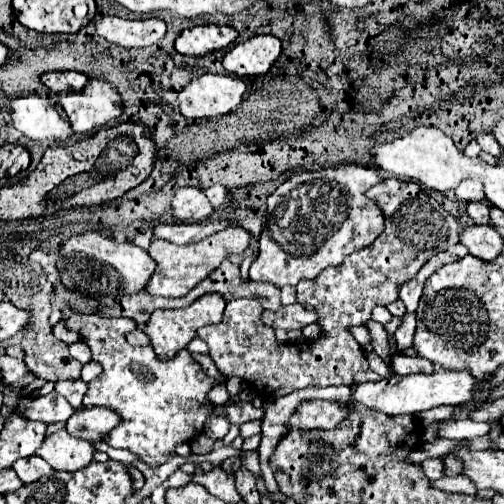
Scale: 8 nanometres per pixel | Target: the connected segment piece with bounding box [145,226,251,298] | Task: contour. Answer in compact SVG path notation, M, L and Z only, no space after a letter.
M229 226L227 230L207 236L203 242L193 242L191 246L175 246L167 240L153 238L147 252L157 262L157 268L151 280L147 282L145 292L155 294L155 296L169 296L169 298L185 296L193 286L205 280L207 274L211 274L229 254L243 254L249 242L251 242L251 234L243 230L241 226Z

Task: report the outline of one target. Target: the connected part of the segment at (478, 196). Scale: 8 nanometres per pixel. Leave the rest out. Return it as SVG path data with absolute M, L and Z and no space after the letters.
M467 178L461 182L461 186L455 188L455 194L459 200L463 202L483 202L485 200L485 192L483 192L483 184L475 182L475 178Z

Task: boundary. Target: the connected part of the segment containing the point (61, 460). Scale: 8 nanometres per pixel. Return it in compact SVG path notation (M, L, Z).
M57 430L51 436L45 436L43 446L35 452L41 456L53 470L81 470L93 460L95 448L81 438L67 434L67 430Z

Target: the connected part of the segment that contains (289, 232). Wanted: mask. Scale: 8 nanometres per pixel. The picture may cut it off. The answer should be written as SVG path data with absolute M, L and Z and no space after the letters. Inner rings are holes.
M341 164L337 168L323 168L317 172L303 172L289 176L273 194L267 196L267 222L259 238L259 254L251 264L249 278L273 282L279 288L285 284L297 286L301 278L315 278L327 266L339 266L353 250L369 246L383 232L381 208L365 196L365 192L379 184L381 178L373 168L357 164Z

